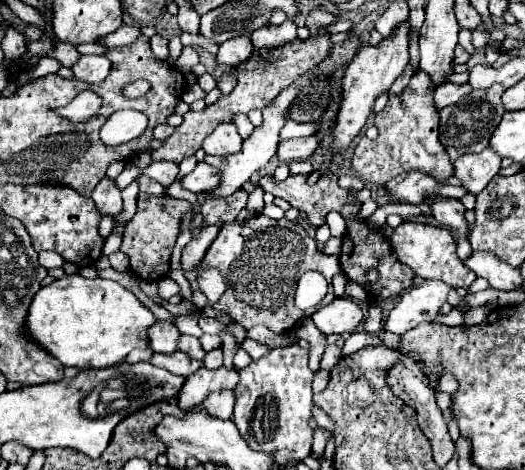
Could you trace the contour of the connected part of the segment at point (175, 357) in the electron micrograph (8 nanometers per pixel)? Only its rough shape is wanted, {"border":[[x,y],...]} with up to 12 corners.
{"border":[[183,351],[173,355],[153,353],[151,365],[183,375],[195,373],[199,361]]}

